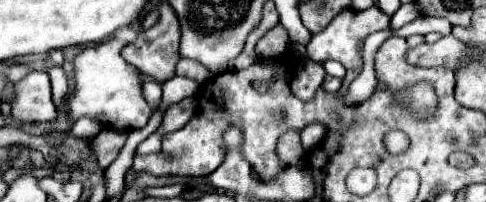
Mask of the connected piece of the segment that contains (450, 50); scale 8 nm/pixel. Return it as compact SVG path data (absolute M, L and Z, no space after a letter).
M443 36L433 44L421 44L407 52L407 64L413 66L447 66L455 70L461 58L467 54L467 46L453 36Z

